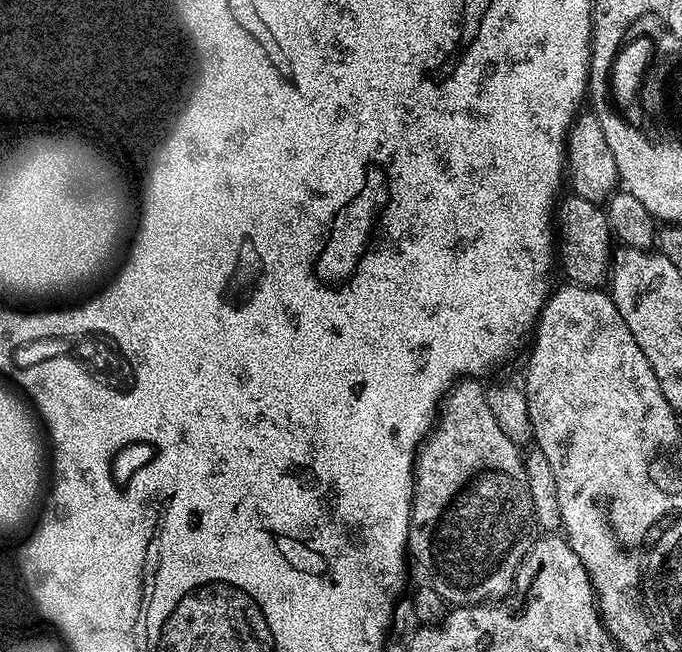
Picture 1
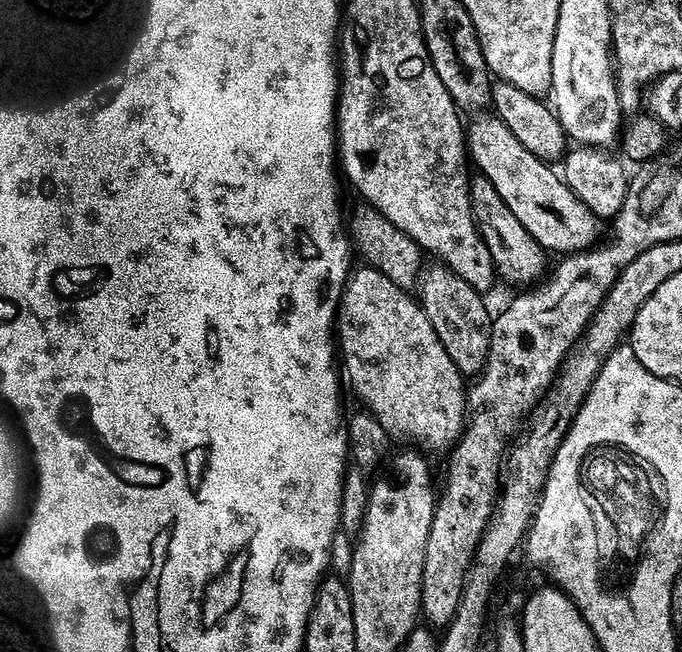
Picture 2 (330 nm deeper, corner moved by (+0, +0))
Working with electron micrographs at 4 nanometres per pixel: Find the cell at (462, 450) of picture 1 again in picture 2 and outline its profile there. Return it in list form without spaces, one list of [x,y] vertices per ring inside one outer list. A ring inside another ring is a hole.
[[[357,267],[345,280],[344,293],[340,295],[338,344],[342,349],[342,368],[347,383],[349,380],[356,387],[357,394],[364,399],[363,407],[372,413],[393,441],[409,436],[412,440],[421,440],[429,453],[443,453],[459,440],[468,414],[466,377],[454,366],[450,354],[446,354],[446,346],[442,346],[438,334],[434,334],[434,326],[430,326],[430,318],[426,318],[415,295],[394,286],[377,268]]]

